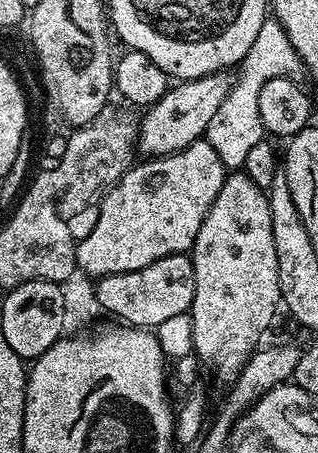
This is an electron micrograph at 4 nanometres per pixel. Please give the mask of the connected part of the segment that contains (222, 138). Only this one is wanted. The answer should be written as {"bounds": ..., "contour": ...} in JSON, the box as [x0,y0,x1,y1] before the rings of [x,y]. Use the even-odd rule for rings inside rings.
{"bounds":[205,17,297,167],"contour":[[[268,17],[263,21],[249,51],[240,61],[238,79],[234,80],[224,102],[217,108],[216,115],[211,118],[207,127],[205,140],[217,151],[224,166],[241,167],[245,163],[245,155],[249,155],[249,147],[253,147],[253,143],[264,140],[265,130],[258,110],[261,87],[273,78],[296,79],[295,65],[297,66],[295,48],[289,43],[287,32],[278,20]]]}

